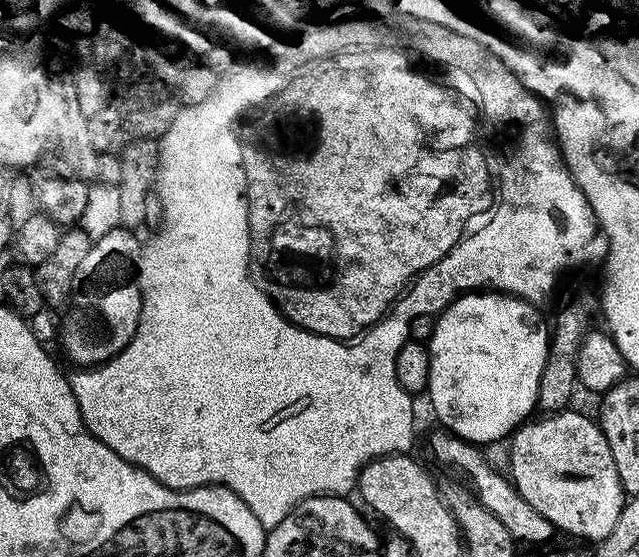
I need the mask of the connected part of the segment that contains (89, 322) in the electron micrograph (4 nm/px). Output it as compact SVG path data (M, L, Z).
M101 279L97 287L88 287L76 296L69 316L61 323L61 347L66 357L77 363L73 365L81 369L92 369L114 359L135 337L141 316L141 289L136 282Z

